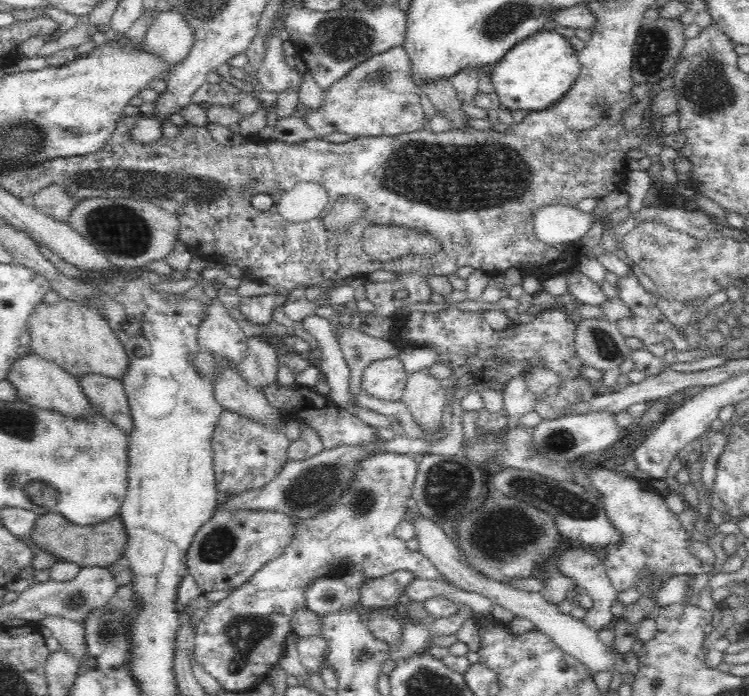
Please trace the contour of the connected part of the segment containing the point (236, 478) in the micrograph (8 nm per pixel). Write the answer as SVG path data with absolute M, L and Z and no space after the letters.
M223 409L218 422L216 422L214 434L212 434L213 471L218 494L238 495L248 490L262 488L282 470L288 460L288 448L291 442L286 436L286 420L288 424L288 418L283 417L281 422L284 423L276 429L272 425L264 425L264 423L252 421L250 417L243 417Z

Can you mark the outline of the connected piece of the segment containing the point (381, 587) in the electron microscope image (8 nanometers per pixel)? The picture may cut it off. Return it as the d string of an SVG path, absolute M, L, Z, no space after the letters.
M395 570L384 576L367 578L360 586L360 604L372 611L376 611L376 608L386 610L398 602L403 588L414 578L408 570Z

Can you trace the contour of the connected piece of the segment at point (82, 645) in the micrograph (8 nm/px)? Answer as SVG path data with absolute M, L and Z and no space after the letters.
M45 616L41 621L40 626L45 626L49 628L53 632L53 637L59 641L60 648L64 649L64 652L68 654L68 656L74 657L76 661L78 661L78 673L81 664L83 663L83 658L86 654L86 641L85 641L85 630L81 623L74 622L72 620L68 620L68 618L64 618L62 616Z

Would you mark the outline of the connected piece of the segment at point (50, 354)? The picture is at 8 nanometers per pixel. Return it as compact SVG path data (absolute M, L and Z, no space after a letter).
M62 299L48 304L40 301L28 317L27 331L34 353L58 365L76 378L87 374L104 375L121 380L128 370L128 354L109 322L90 308L76 301Z

